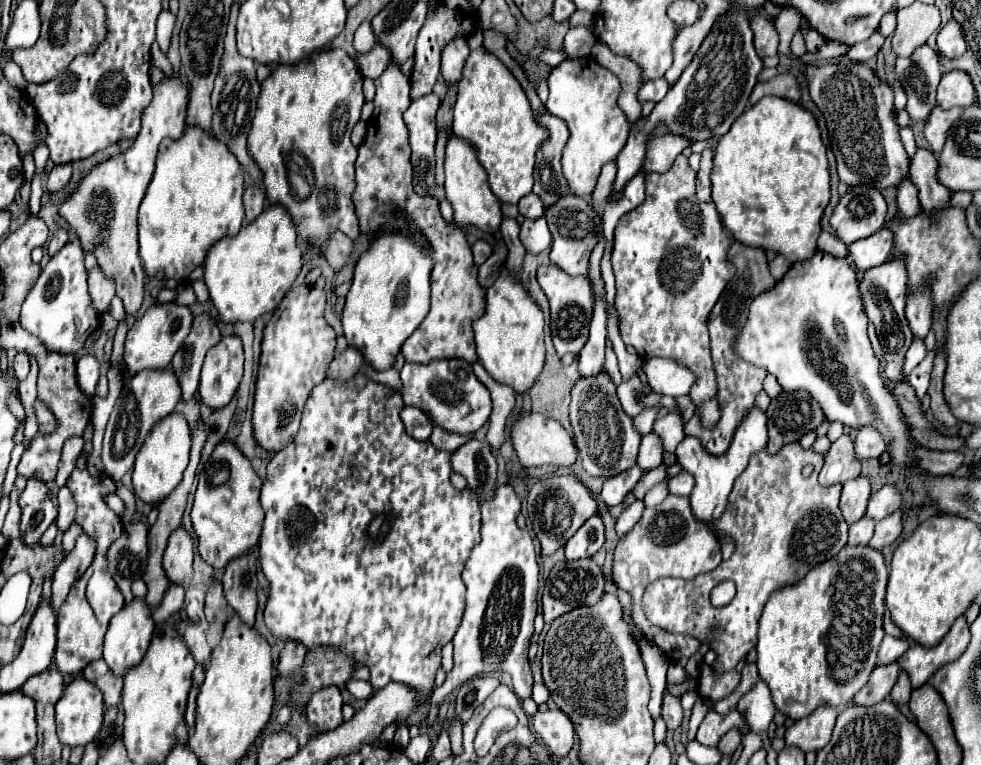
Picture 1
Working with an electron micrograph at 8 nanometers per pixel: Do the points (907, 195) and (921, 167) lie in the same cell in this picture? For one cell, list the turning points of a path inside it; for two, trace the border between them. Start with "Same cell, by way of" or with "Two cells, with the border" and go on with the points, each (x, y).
Two cells, with the border (910, 177), (912, 177), (912, 180), (915, 183), (915, 186), (918, 190), (918, 199), (921, 205), (921, 210)

